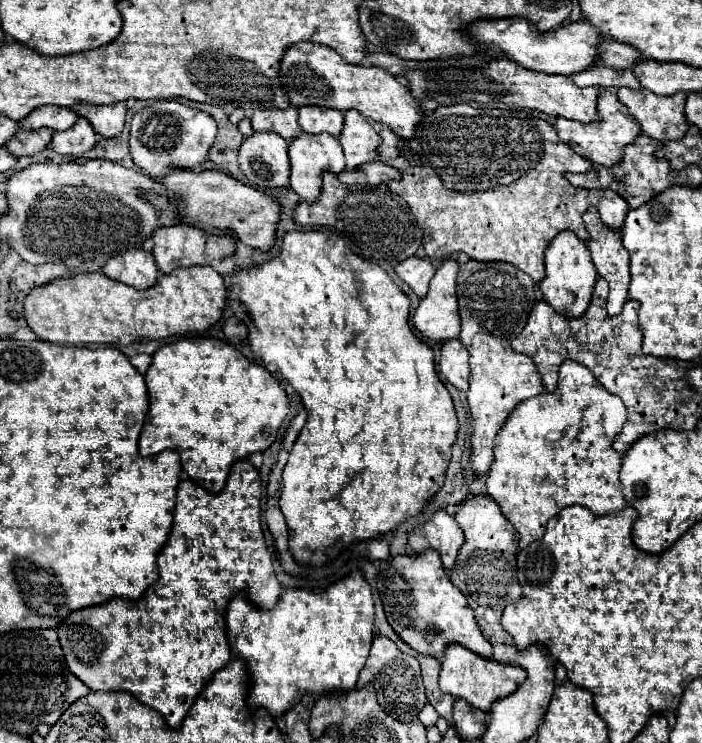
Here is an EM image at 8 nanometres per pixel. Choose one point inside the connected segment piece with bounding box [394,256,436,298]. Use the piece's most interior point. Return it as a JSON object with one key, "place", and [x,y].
{"place":[416,272]}

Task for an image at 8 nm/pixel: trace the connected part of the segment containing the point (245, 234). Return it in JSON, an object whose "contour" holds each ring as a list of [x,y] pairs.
{"contour":[[[176,170],[176,172],[170,172],[162,184],[180,194],[184,198],[184,206],[180,206],[180,214],[182,214],[182,220],[190,226],[196,226],[196,228],[202,228],[206,230],[208,234],[234,234],[234,238],[238,238],[242,244],[250,246],[250,248],[258,248],[262,252],[268,252],[274,242],[276,242],[276,228],[278,228],[278,222],[280,222],[280,202],[264,192],[258,192],[246,184],[242,184],[240,180],[228,176],[226,172],[220,172],[220,170],[202,170],[202,172],[192,172],[192,170]]]}

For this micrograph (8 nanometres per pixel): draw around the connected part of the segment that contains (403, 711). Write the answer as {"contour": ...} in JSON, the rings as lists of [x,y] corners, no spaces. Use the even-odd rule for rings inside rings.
{"contour":[[[374,636],[370,656],[366,660],[366,666],[360,672],[356,686],[362,688],[366,684],[374,686],[382,708],[388,714],[392,714],[392,718],[396,718],[396,720],[412,720],[410,716],[418,714],[426,706],[426,692],[424,692],[424,684],[420,678],[418,658],[412,658],[412,656],[400,652],[396,648],[396,644],[392,640],[388,640],[386,636]]]}

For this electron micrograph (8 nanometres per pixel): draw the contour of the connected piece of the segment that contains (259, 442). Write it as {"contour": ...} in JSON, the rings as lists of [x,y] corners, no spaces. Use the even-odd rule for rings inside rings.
{"contour":[[[178,338],[164,344],[152,356],[152,364],[144,378],[148,386],[150,412],[138,440],[140,456],[152,456],[164,450],[178,452],[190,480],[212,494],[222,492],[236,460],[254,452],[264,452],[276,440],[278,430],[290,412],[288,396],[278,380],[264,366],[252,364],[234,346],[216,338]]]}

